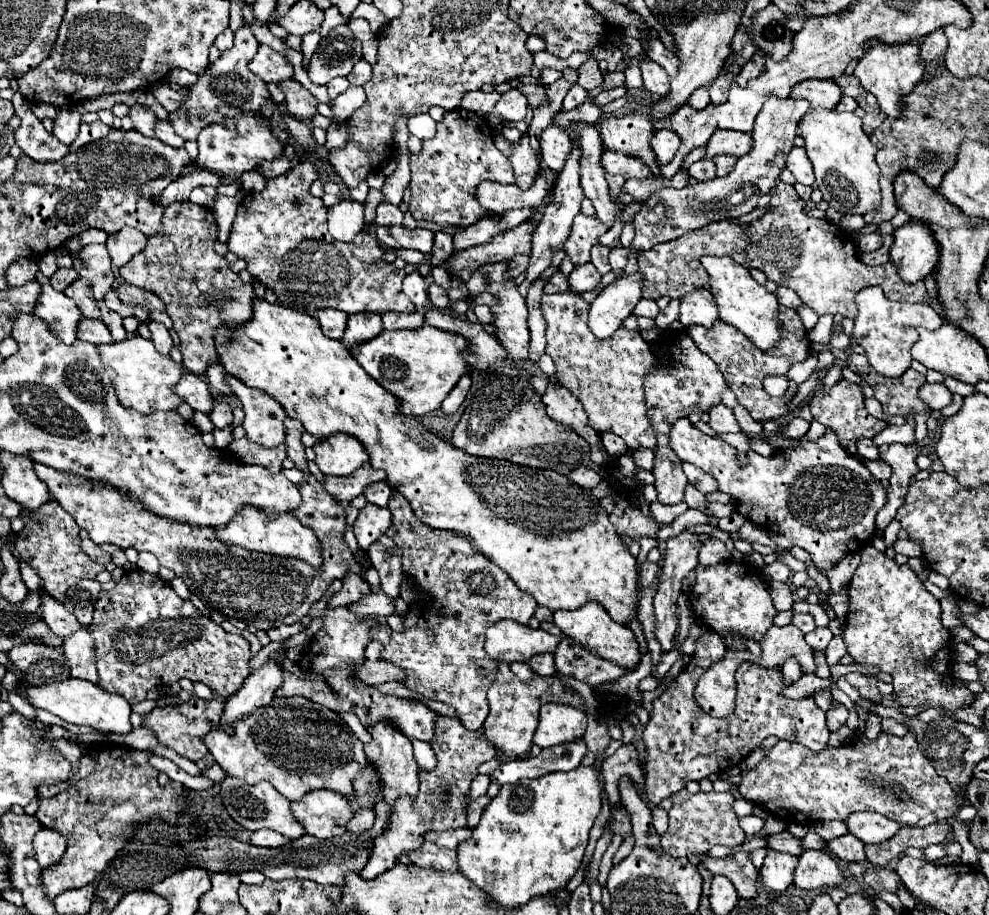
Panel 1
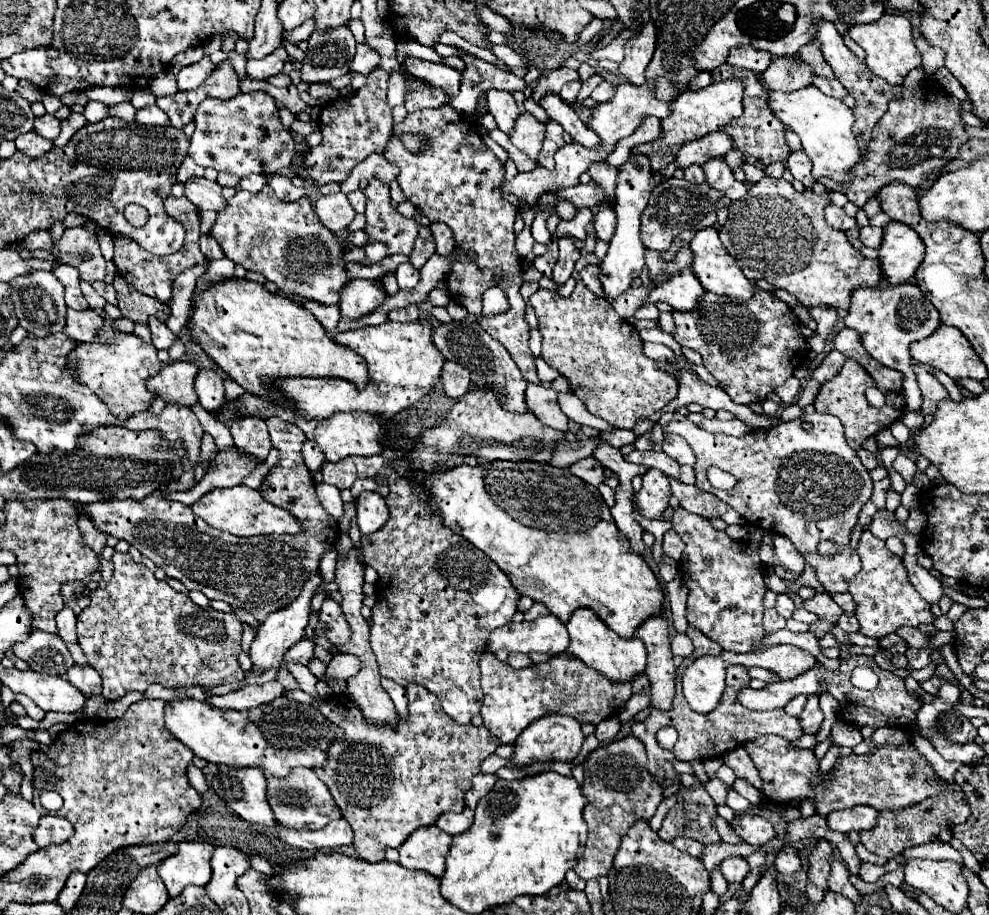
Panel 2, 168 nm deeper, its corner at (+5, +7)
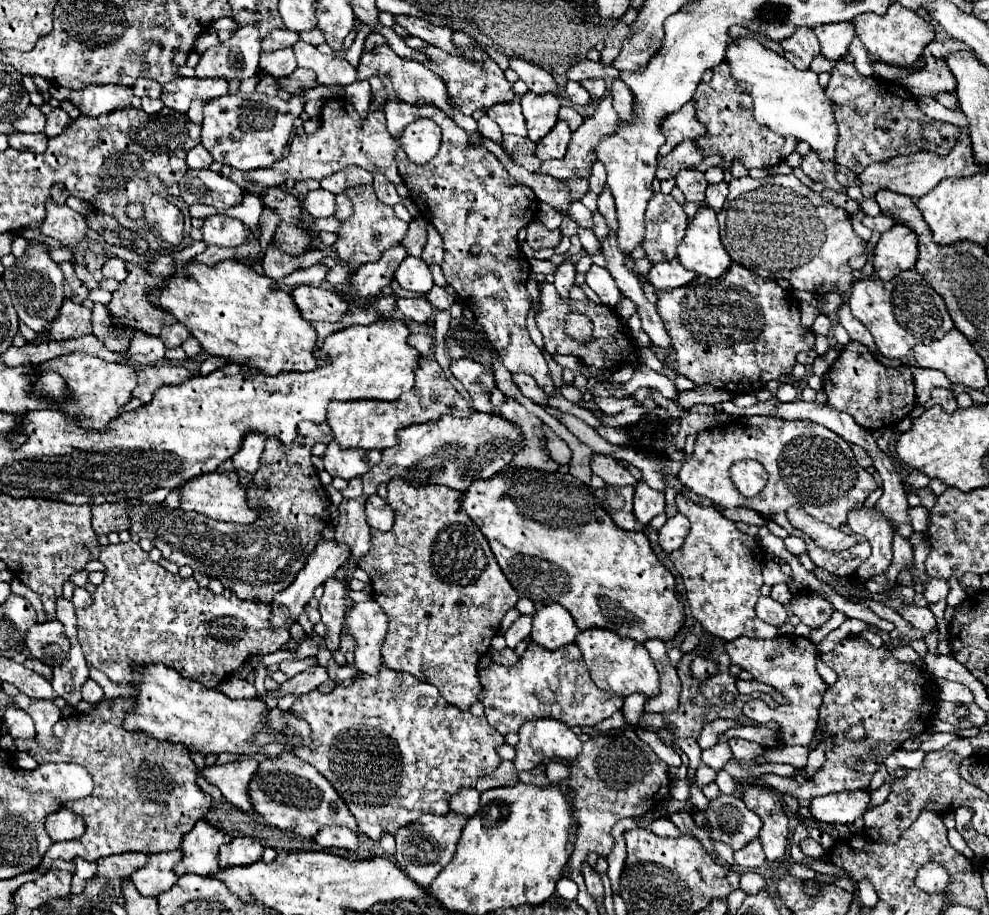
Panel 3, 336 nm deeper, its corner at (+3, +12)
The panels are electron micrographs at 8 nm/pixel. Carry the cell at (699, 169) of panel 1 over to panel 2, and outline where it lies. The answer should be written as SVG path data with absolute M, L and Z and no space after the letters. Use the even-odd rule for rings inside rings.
M690 165L684 169L684 179L688 179L690 183L704 183L706 175L704 175L700 165Z

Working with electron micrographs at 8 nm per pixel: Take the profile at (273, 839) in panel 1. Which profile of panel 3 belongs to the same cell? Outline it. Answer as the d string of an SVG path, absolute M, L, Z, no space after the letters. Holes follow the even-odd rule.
M326 826L326 830L320 830L314 838L314 842L324 848L324 850L330 850L330 848L344 848L348 852L356 852L358 850L358 838L352 830L346 830L342 826Z

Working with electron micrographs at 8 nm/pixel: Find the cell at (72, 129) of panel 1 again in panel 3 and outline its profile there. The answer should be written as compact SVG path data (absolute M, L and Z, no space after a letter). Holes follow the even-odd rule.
M28 106L14 122L12 128L16 132L42 132L46 124L46 116L36 108L36 106Z

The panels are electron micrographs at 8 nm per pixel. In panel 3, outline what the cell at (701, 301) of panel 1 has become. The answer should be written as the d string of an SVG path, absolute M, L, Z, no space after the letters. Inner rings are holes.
M676 258L666 260L662 264L654 264L648 272L648 280L656 290L680 288L694 278L696 278L696 274L692 270L686 270Z

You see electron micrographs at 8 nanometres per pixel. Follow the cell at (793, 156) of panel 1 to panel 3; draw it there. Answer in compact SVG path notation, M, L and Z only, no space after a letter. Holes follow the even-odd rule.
M810 152L804 156L802 166L804 174L808 174L814 182L822 182L826 188L834 189L836 192L846 192L846 189L836 180L838 166L834 160L820 160L816 152Z

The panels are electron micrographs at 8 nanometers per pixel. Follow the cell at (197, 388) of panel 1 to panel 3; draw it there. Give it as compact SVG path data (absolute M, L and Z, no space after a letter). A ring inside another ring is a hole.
M170 364L146 366L138 370L138 386L134 388L132 396L146 404L152 400L152 394L156 388L166 384L182 384L188 378L192 378L192 374L184 366L170 366Z

